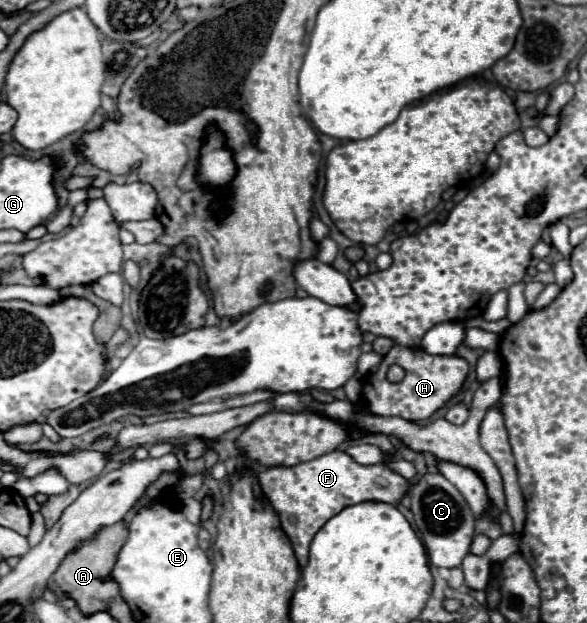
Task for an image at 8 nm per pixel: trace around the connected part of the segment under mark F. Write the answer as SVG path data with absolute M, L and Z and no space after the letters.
M333 450L329 454L323 454L315 460L291 468L281 466L281 468L263 470L257 474L257 480L263 490L263 496L271 502L273 510L279 514L281 530L291 540L293 552L301 568L307 564L309 544L313 536L331 516L341 512L345 506L359 504L365 500L381 500L381 502L397 504L409 492L411 486L401 474L393 472L387 464L363 466L357 464L343 450Z

